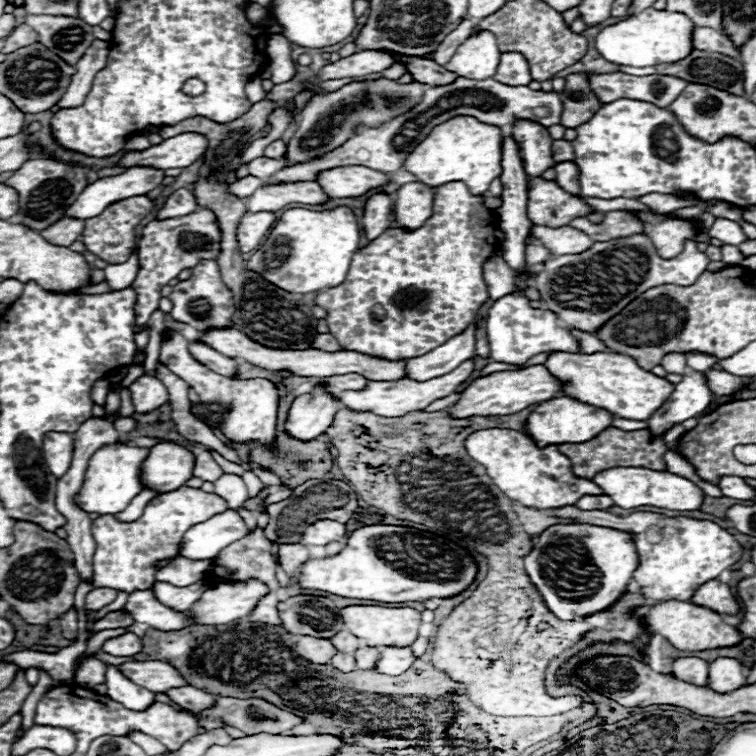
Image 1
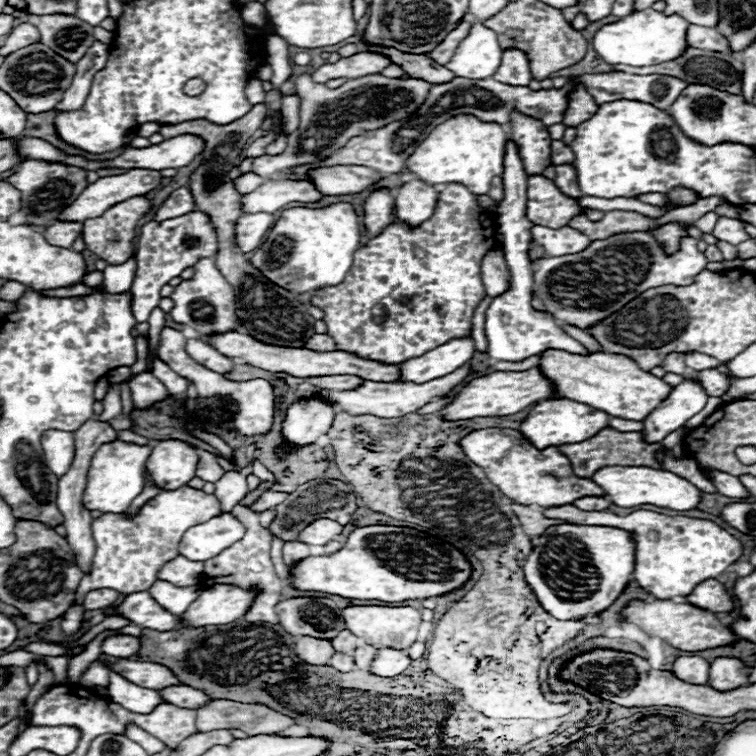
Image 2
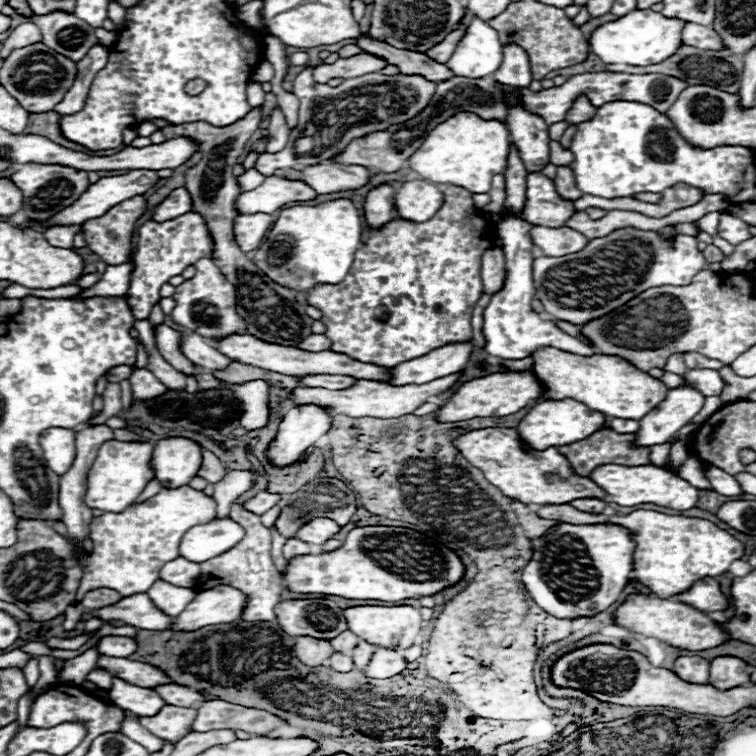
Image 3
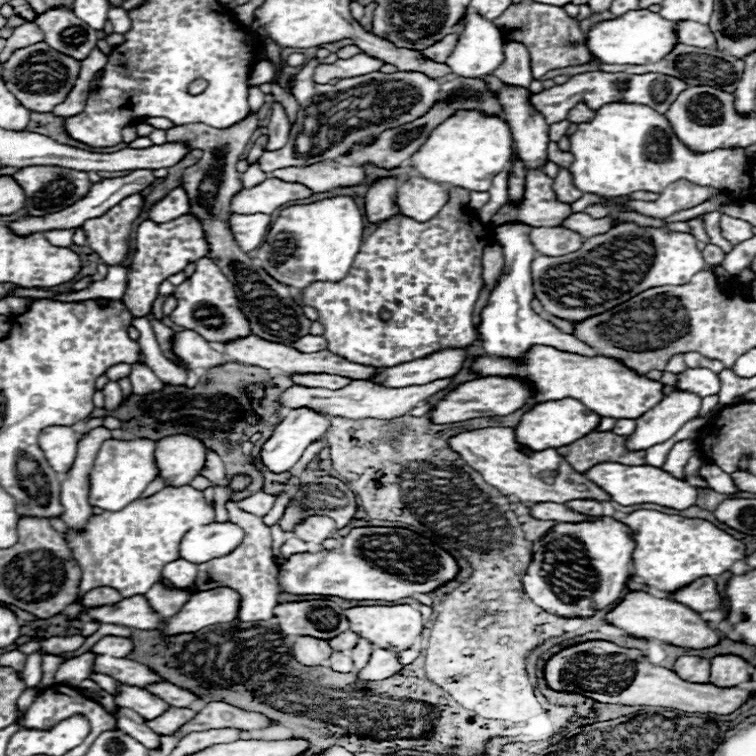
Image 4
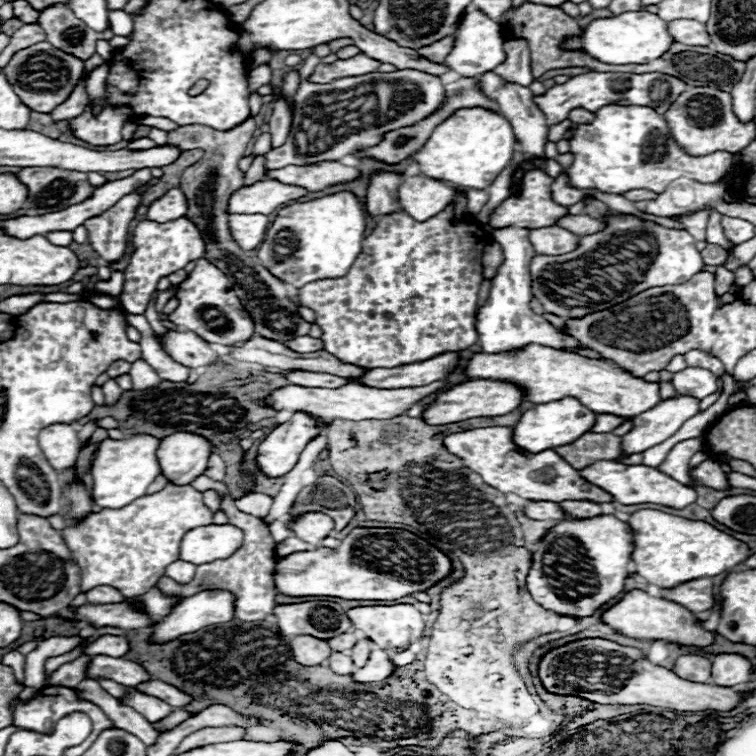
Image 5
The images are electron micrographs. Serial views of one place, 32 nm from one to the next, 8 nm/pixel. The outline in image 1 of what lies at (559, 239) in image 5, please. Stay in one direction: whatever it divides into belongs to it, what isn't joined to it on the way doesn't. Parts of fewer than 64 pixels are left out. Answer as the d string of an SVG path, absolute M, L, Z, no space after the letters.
M534 226L536 240L544 242L552 250L552 254L580 254L592 248L594 240L588 238L584 232L572 228L572 226L560 226L560 228L548 228L548 226Z

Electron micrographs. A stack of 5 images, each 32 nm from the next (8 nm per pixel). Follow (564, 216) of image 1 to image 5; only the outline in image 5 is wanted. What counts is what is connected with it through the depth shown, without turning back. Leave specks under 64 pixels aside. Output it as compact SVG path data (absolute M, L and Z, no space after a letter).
M528 170L522 180L522 194L506 198L492 214L490 226L492 228L504 228L504 226L522 226L522 228L542 228L542 226L554 226L560 218L568 216L568 208L560 206L552 200L552 186L554 178L546 176L542 170Z

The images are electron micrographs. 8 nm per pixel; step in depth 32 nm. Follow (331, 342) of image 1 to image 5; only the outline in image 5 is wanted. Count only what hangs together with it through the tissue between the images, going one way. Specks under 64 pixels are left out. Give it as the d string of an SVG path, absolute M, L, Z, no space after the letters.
M304 336L304 338L294 338L292 342L286 342L286 346L296 352L318 352L324 348L324 342L322 342L322 338Z

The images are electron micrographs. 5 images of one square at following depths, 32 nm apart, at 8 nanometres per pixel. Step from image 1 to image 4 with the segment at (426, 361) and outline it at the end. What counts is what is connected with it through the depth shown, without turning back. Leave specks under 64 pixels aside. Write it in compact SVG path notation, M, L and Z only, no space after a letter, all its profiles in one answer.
M468 346L466 348L446 348L446 350L438 350L432 352L426 358L420 360L412 360L412 362L404 362L398 364L394 368L388 370L380 370L380 378L370 378L372 382L384 384L384 386L420 386L420 384L428 384L434 382L438 378L446 378L456 374L468 354Z

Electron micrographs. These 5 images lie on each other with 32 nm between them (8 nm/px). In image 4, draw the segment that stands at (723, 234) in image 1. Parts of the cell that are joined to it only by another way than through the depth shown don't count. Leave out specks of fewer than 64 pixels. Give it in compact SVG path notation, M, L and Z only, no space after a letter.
M722 214L722 218L720 218L720 230L722 230L722 236L734 246L754 236L752 234L752 224L744 222L740 218L726 216L726 214Z

